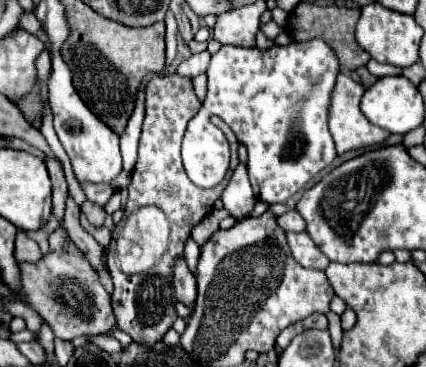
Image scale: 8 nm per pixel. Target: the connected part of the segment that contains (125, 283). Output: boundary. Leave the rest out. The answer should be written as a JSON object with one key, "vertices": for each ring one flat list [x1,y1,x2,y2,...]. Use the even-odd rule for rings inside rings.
{"vertices":[[179,74,153,76,147,88,145,104,147,114,139,140,139,158,133,168,123,220,113,232,115,246,107,247,107,266,115,284,113,312,119,330,127,332,135,342,151,346,161,340,177,320,173,294,173,262,175,258,183,256,185,242,191,236,191,230,213,210,213,202,225,190,233,168,239,164,239,142,227,128,227,124,213,116,213,123,223,131,231,144,231,166,219,186,203,190,187,178,179,154,185,126,201,108,201,102,193,90,193,80],[145,194,151,194,149,200,143,200]]}

